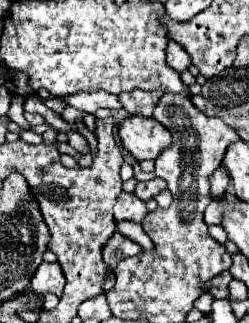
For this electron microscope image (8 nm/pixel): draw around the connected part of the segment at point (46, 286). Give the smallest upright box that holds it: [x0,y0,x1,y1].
[32,261,64,295]

